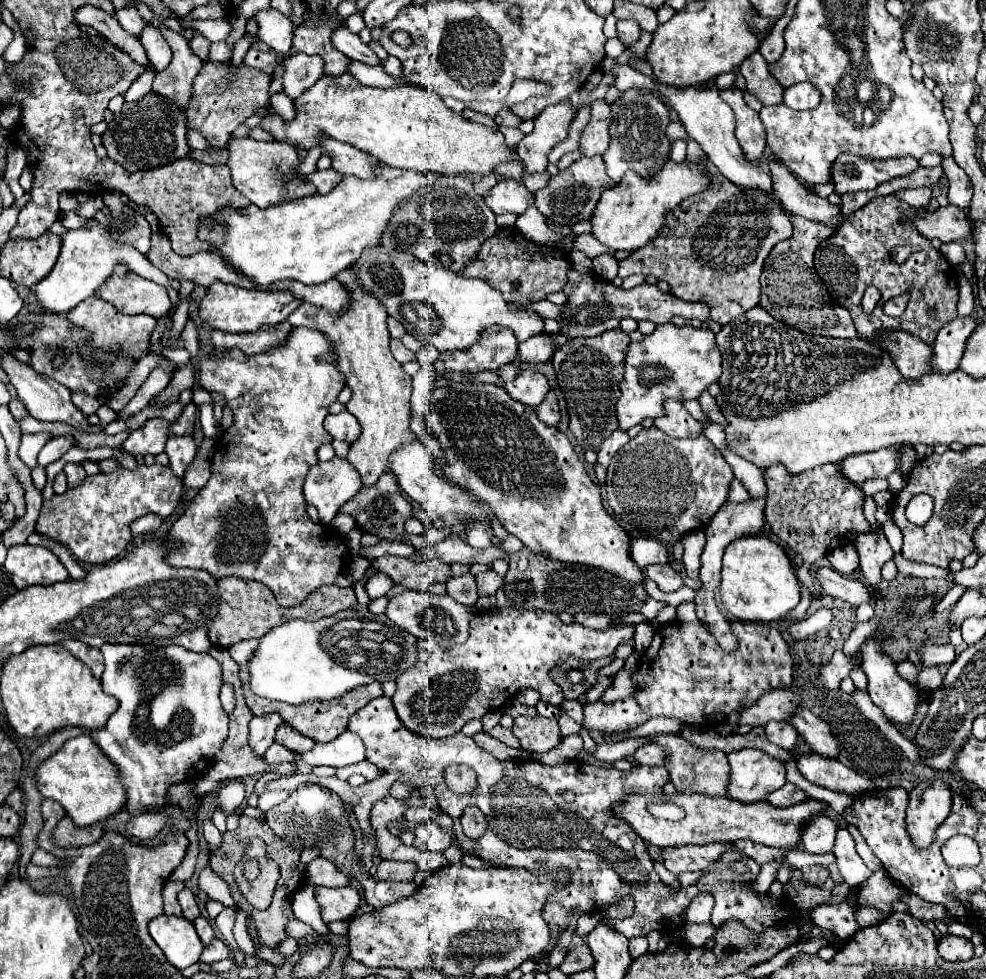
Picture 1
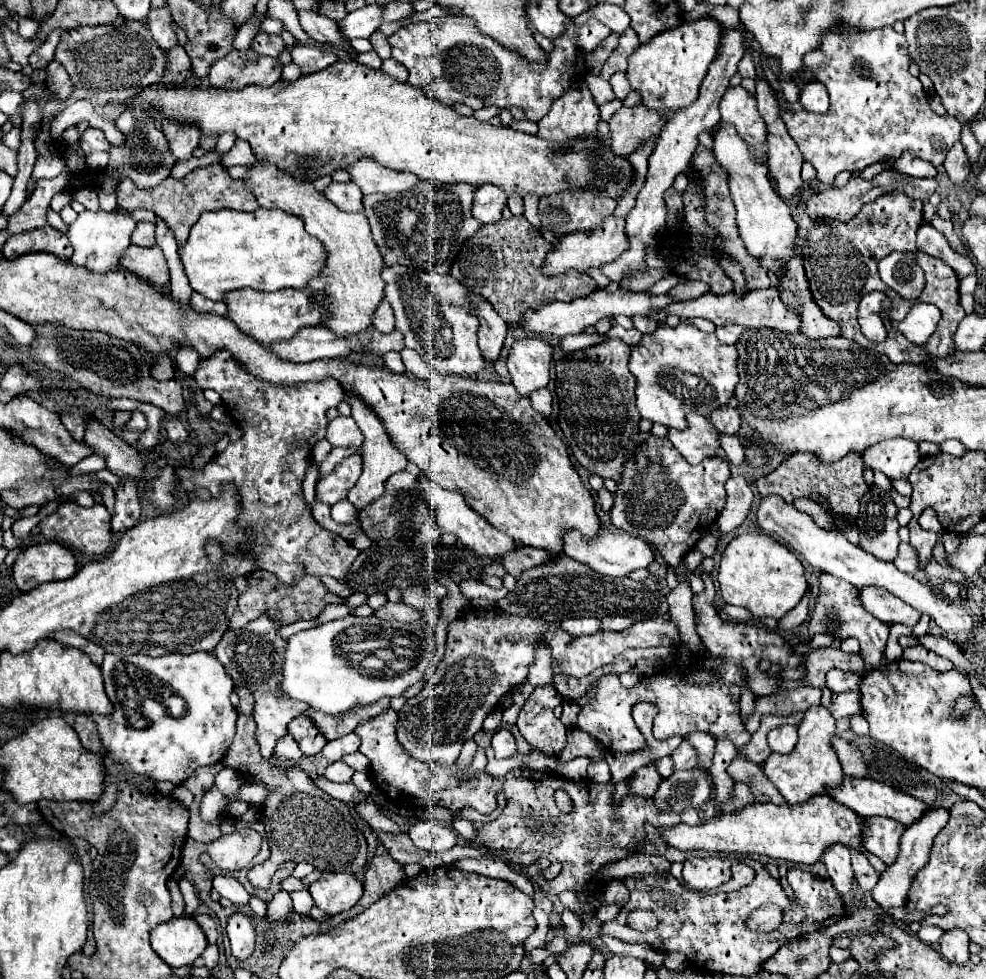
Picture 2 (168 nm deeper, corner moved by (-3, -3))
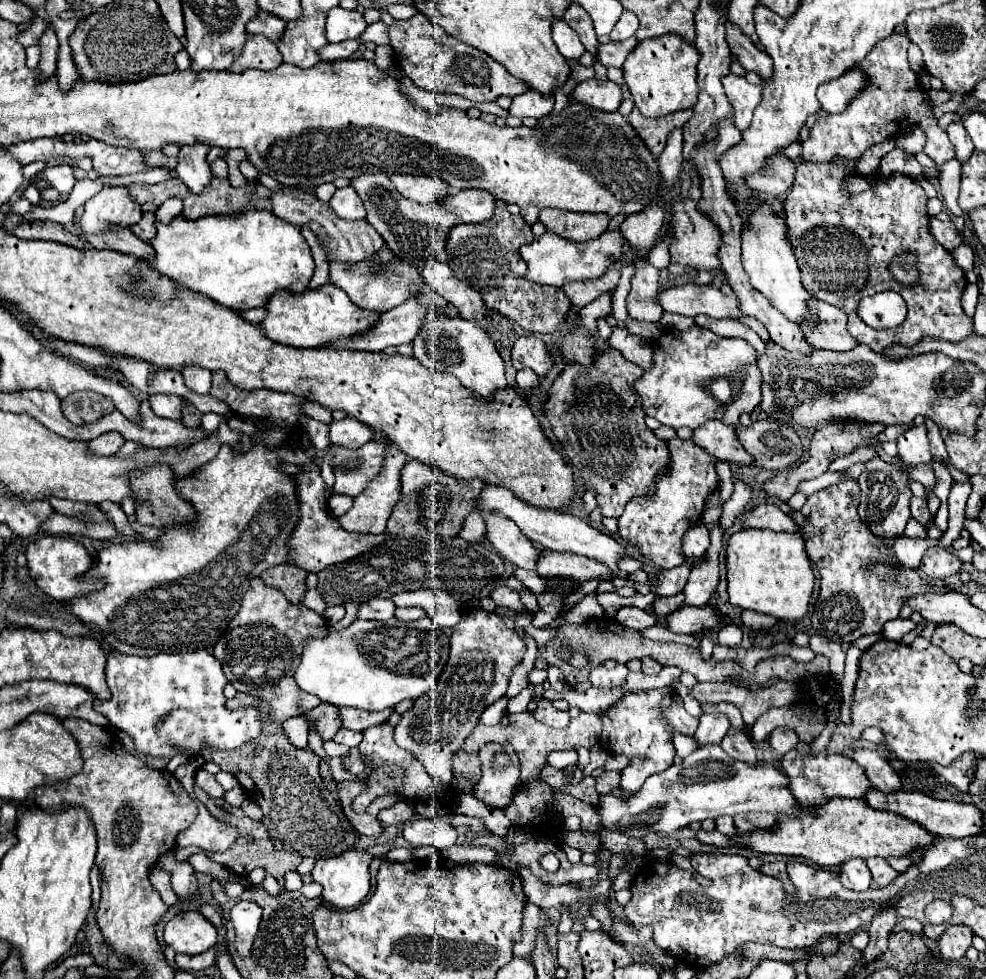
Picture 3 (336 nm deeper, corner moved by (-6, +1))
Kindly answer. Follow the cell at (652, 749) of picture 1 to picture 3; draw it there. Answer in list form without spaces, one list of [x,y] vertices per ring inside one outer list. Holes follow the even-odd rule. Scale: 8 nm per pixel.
[[[703,714],[699,720],[699,728],[695,732],[695,740],[701,746],[719,744],[729,728],[731,728],[731,722],[729,718],[725,718],[725,714]]]

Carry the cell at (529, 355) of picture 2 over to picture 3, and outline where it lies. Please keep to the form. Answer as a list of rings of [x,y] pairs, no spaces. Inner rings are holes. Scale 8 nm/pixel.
[[[537,336],[517,338],[517,342],[511,350],[511,356],[513,356],[513,366],[517,370],[531,368],[535,374],[543,376],[551,368],[551,358],[545,348],[545,342]]]

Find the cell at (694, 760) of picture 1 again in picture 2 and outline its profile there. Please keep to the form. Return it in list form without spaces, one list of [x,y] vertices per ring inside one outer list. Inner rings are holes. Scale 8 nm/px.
[[[734,782],[734,788],[732,788],[732,798],[724,800],[720,804],[720,810],[722,812],[732,812],[732,810],[740,810],[742,806],[750,804],[754,800],[752,792],[750,792],[750,786],[746,786],[744,782]]]

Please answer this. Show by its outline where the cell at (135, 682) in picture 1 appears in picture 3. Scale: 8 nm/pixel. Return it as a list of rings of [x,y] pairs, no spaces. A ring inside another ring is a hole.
[[[205,648],[187,654],[157,654],[151,658],[137,658],[121,652],[111,652],[105,676],[113,696],[107,702],[95,702],[95,710],[107,716],[111,726],[127,732],[135,740],[135,748],[147,756],[165,756],[171,760],[181,750],[191,750],[193,754],[199,754],[203,746],[217,750],[239,748],[241,744],[251,742],[261,734],[263,716],[255,707],[244,707],[241,710],[225,708],[223,686],[227,684],[227,678],[221,670],[221,662]]]

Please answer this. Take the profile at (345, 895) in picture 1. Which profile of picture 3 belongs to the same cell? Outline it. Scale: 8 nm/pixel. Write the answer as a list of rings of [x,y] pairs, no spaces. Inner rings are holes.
[[[345,850],[333,858],[321,858],[315,862],[313,878],[323,886],[323,898],[335,908],[355,908],[369,894],[369,862],[373,856],[365,850]]]

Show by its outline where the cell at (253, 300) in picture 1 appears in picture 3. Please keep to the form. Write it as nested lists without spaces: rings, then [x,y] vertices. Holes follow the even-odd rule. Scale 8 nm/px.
[[[323,284],[317,290],[305,290],[303,294],[289,294],[289,290],[279,290],[279,294],[273,296],[265,308],[267,318],[259,326],[265,330],[267,338],[293,348],[321,348],[333,344],[339,338],[361,336],[369,332],[381,318],[379,312],[355,306],[349,296],[333,284]]]

